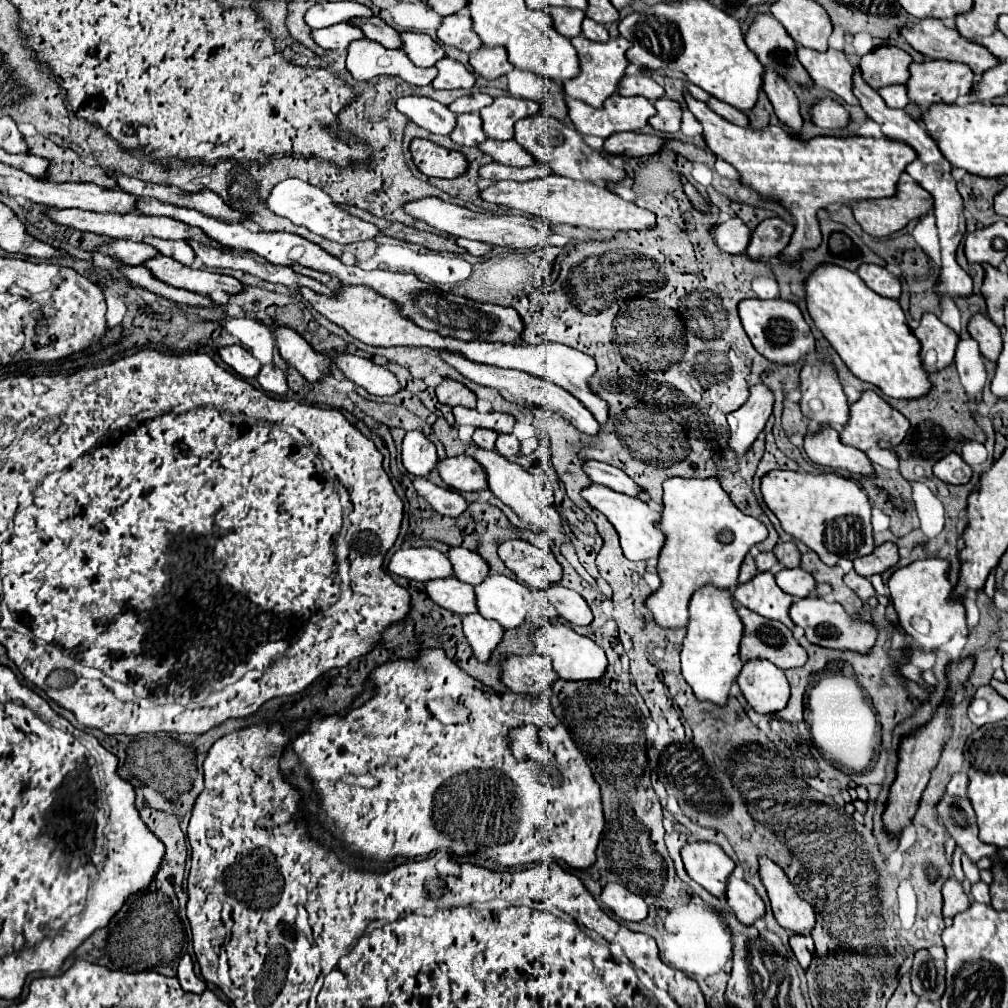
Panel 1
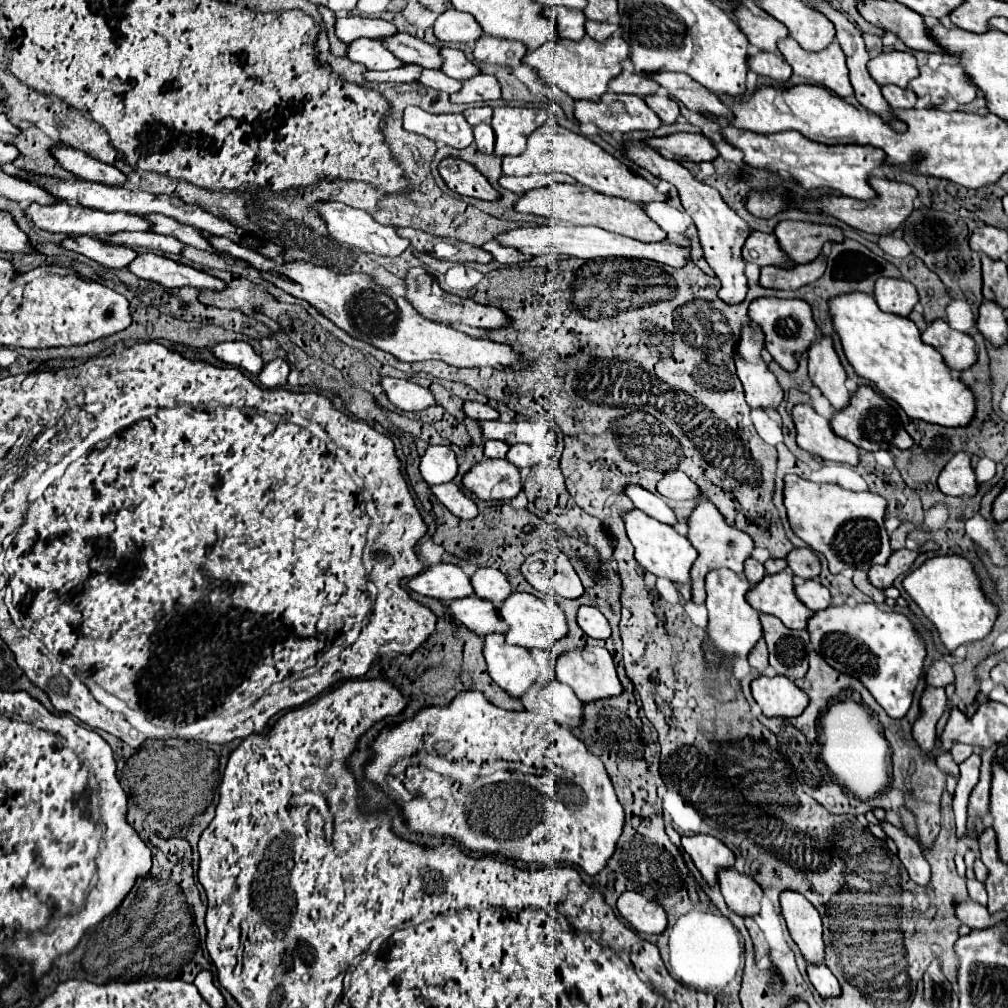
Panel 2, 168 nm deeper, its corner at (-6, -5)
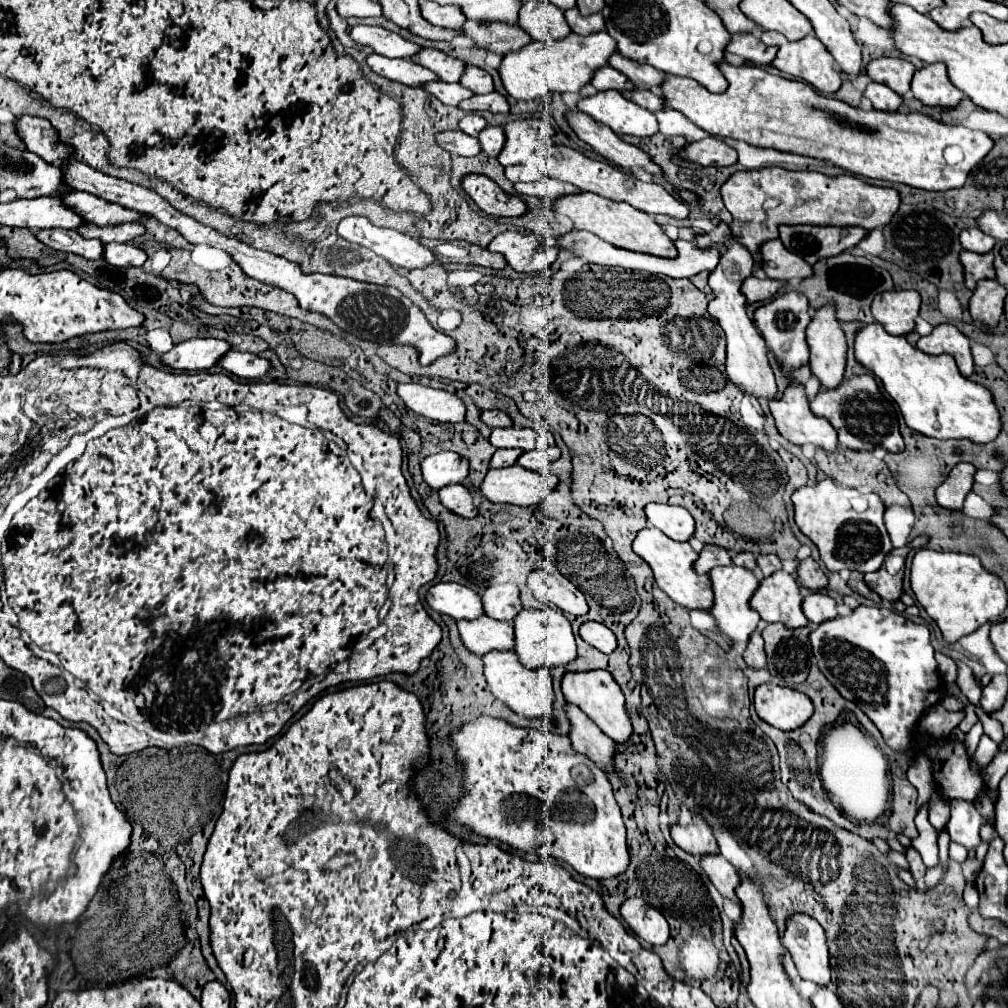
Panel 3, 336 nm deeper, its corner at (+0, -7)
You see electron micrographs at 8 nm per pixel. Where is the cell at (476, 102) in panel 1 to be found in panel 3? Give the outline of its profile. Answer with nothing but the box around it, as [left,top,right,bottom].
[459,113,487,137]

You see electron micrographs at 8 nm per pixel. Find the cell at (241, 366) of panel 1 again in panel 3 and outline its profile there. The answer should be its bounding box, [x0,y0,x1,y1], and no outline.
[161,339,231,371]

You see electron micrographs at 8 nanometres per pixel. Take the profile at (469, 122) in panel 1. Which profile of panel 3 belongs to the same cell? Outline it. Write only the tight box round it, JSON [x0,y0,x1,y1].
[479,127,505,157]

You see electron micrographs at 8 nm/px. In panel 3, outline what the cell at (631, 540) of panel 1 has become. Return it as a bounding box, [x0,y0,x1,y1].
[633,527,713,611]

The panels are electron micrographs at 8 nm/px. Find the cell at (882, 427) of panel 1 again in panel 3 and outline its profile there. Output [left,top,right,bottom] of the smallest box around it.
[809,373,905,451]

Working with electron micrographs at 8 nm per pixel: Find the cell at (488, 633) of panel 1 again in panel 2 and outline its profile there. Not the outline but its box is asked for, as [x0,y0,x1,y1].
[483,633,539,697]

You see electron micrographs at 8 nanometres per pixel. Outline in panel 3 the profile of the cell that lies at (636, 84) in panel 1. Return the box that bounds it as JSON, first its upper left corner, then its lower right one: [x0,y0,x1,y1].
[591,65,635,91]

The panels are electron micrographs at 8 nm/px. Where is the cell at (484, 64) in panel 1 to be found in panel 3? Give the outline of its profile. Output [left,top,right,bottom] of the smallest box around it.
[463,19,531,55]

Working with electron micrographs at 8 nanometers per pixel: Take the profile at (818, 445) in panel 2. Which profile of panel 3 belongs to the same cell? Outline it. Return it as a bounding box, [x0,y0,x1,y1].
[769,379,837,451]

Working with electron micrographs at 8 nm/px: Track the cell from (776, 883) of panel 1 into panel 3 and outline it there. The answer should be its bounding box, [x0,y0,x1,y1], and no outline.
[783,917,831,985]

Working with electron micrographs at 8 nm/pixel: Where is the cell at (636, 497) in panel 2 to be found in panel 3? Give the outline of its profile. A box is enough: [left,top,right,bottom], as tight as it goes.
[645,503,695,541]

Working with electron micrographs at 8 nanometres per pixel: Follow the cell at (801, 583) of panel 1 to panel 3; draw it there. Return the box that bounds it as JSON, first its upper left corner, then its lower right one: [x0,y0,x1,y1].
[803,593,837,625]

